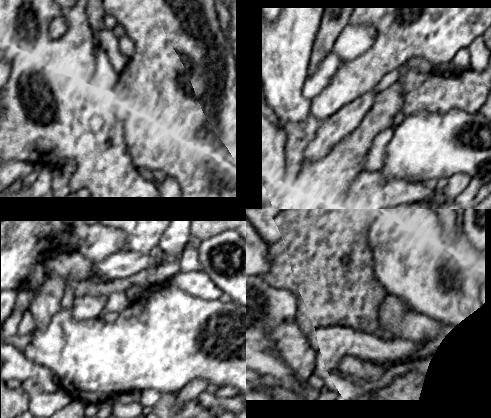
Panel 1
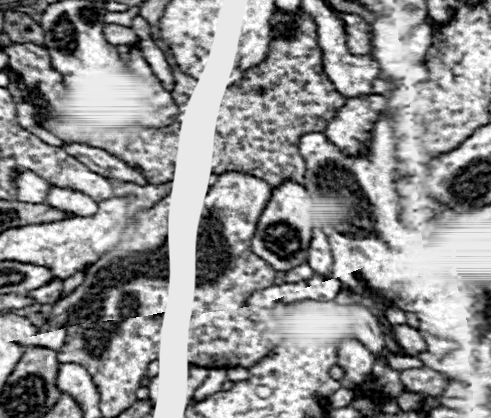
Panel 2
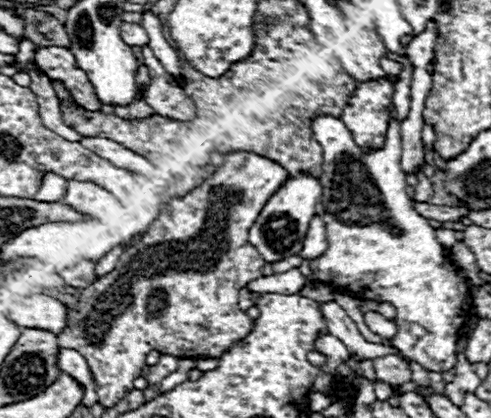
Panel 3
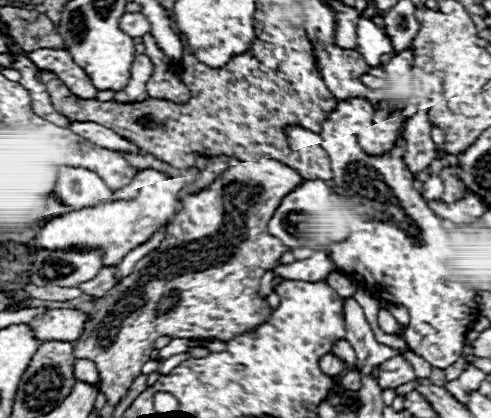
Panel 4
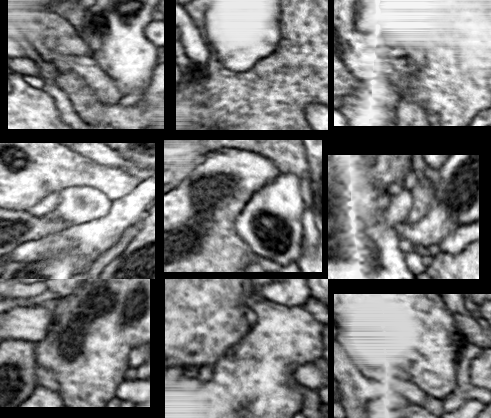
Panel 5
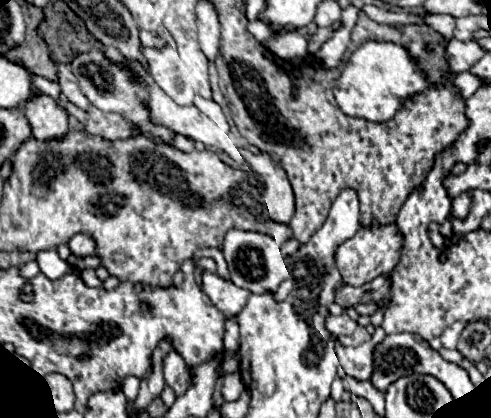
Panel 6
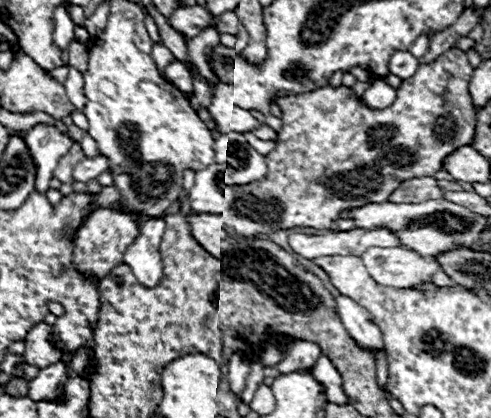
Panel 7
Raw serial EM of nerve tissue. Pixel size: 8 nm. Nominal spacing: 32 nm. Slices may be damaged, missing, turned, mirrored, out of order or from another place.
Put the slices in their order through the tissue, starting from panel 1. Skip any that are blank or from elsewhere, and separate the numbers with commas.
1, 2, 3, 4, 5, 6, 7

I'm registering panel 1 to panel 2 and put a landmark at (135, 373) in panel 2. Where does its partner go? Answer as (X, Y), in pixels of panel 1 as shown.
(131, 26)

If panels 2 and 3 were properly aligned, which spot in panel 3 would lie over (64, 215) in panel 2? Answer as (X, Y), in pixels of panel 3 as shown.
(86, 215)

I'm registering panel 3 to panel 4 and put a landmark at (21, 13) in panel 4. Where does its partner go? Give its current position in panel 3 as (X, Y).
(31, 12)

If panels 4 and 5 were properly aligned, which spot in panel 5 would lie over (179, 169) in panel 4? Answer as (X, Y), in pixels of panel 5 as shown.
(177, 167)

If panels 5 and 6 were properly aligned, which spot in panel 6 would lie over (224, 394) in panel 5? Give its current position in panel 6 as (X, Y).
(106, 309)

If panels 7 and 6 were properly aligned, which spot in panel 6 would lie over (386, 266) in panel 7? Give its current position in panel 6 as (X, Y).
(177, 77)

